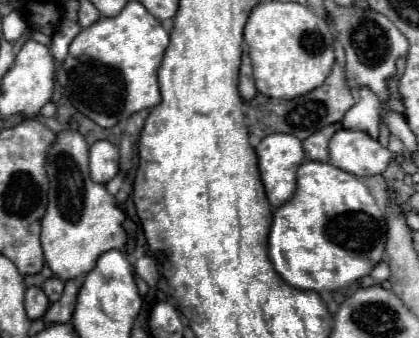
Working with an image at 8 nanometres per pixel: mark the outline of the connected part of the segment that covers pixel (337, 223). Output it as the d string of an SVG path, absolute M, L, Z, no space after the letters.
M305 161L297 169L297 191L293 199L275 209L269 231L269 259L275 271L295 289L337 291L367 277L385 255L385 215L359 177L319 161Z

